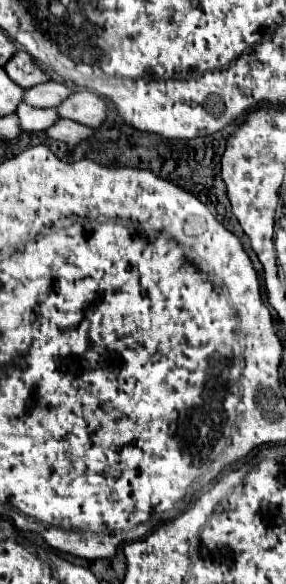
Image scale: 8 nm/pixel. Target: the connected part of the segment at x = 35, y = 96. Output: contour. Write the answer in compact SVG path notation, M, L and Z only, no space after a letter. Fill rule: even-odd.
M45 81L41 85L25 89L23 101L33 107L57 107L59 101L63 101L69 93L71 93L69 87L65 87L57 81Z

